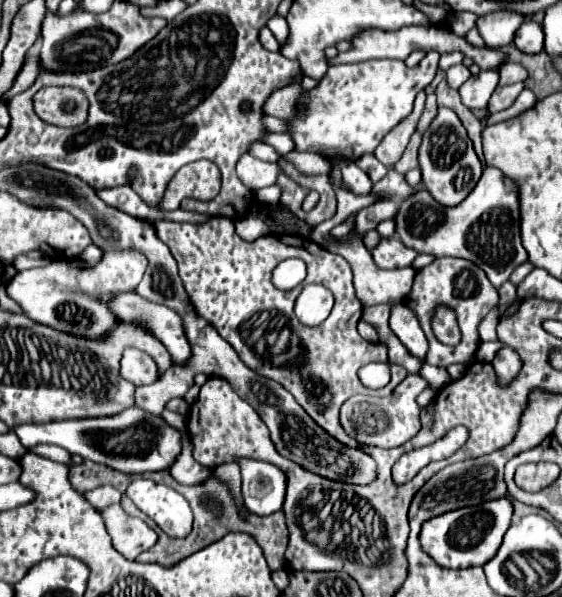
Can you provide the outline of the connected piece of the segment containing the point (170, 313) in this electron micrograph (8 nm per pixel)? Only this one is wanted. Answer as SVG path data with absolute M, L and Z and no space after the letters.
M115 293L107 307L119 319L143 321L143 325L147 325L147 329L151 329L163 345L167 345L167 351L177 365L185 365L191 357L191 345L183 331L183 319L173 309L145 301L137 293Z

